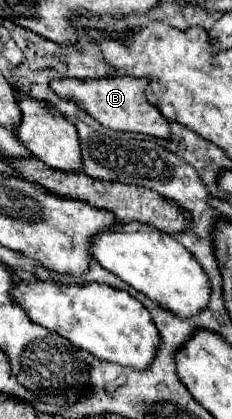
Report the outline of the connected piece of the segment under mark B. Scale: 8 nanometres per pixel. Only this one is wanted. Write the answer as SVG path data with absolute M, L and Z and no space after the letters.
M115 75L115 77L103 77L103 79L75 79L75 77L61 77L53 79L49 83L51 91L59 97L73 101L79 109L89 113L95 121L99 121L103 127L113 131L131 131L131 133L143 133L153 137L169 139L169 123L167 119L145 99L147 79L137 79L129 75Z

